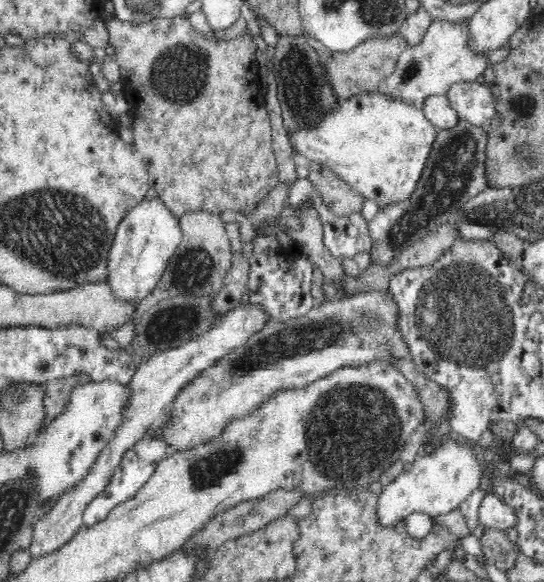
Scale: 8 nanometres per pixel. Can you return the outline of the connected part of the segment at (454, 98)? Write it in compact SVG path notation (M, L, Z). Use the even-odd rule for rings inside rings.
M461 81L452 84L445 95L459 117L487 128L494 112L491 91L484 83Z

